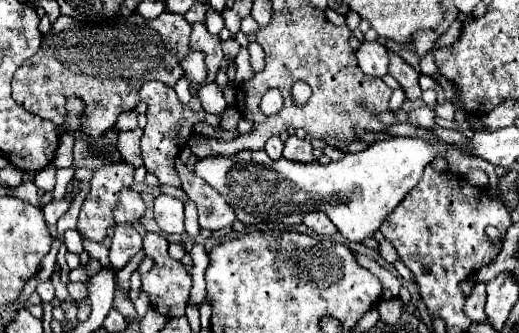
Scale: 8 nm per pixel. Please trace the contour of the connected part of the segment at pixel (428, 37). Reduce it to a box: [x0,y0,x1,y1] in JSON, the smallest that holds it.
[413,31,440,58]

